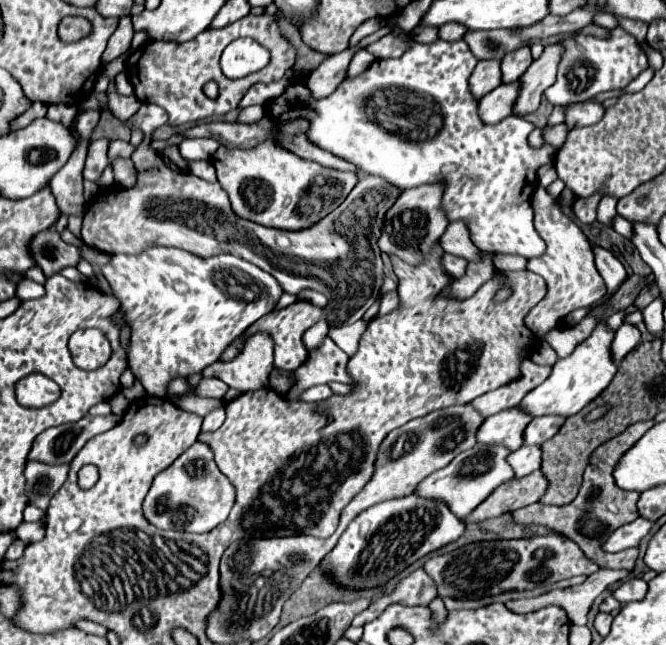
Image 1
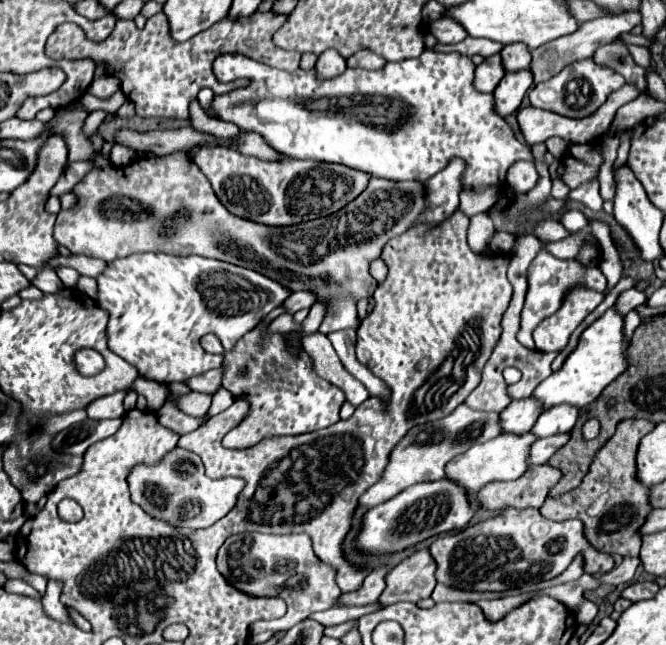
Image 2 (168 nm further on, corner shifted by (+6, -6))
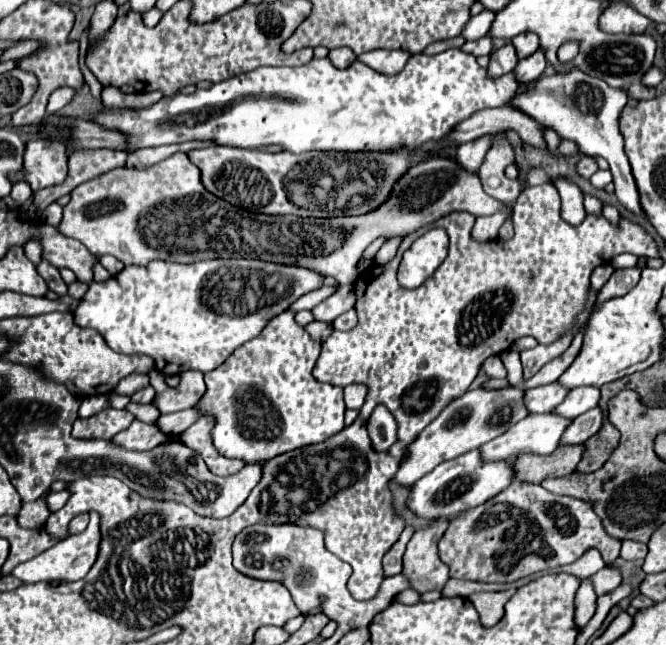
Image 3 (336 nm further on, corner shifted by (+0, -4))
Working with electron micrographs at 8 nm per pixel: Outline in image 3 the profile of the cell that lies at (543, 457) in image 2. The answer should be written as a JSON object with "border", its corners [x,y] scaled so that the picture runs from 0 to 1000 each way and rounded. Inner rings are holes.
{"border":[[[895,629],[895,633],[883,636],[880,642],[871,642],[868,648],[859,651],[853,667],[847,667],[847,673],[841,679],[841,691],[874,688],[886,676],[892,676],[895,667],[901,667],[901,660],[904,660],[904,636]]]}

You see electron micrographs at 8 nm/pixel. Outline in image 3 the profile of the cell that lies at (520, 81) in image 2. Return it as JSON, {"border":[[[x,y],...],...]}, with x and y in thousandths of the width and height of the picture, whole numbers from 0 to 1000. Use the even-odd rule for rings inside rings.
{"border":[[[805,78],[799,87],[778,96],[778,102],[772,105],[772,118],[781,130],[796,130],[799,124],[811,121],[817,109],[820,109],[820,90],[814,78]]]}

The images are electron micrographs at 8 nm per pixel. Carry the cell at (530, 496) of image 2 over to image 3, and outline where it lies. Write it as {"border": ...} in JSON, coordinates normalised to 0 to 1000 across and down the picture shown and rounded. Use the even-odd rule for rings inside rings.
{"border":[[[838,691],[835,701],[823,707],[805,707],[805,704],[784,704],[772,713],[772,741],[781,747],[799,747],[811,750],[817,741],[835,741],[835,738],[853,738],[865,729],[871,710],[874,710],[877,691]]]}

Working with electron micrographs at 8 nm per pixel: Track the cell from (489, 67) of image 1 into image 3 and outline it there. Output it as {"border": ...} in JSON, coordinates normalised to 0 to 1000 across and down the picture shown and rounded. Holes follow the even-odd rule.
{"border":[[[760,68],[748,78],[742,78],[736,84],[736,99],[733,99],[733,118],[739,121],[748,121],[748,118],[757,118],[763,112],[772,109],[772,102],[778,99],[778,90],[775,90],[775,78],[769,68]]]}

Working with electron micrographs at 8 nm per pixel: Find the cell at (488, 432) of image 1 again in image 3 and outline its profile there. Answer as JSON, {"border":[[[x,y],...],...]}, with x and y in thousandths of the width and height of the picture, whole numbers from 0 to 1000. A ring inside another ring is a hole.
{"border":[[[829,592],[820,598],[790,605],[787,623],[796,642],[826,642],[850,617],[850,611],[853,611],[850,602],[844,602],[838,592]]]}

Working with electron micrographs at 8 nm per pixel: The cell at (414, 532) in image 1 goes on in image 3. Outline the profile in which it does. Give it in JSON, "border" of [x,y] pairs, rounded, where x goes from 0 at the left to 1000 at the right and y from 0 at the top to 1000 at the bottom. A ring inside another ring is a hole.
{"border":[[[718,698],[700,701],[676,716],[664,716],[655,722],[646,735],[622,747],[619,760],[613,763],[613,788],[634,806],[652,809],[661,803],[679,803],[685,797],[694,797],[697,791],[715,788],[733,772],[742,772],[751,766],[766,747],[772,744],[769,738],[769,719],[766,716],[724,716]]]}

